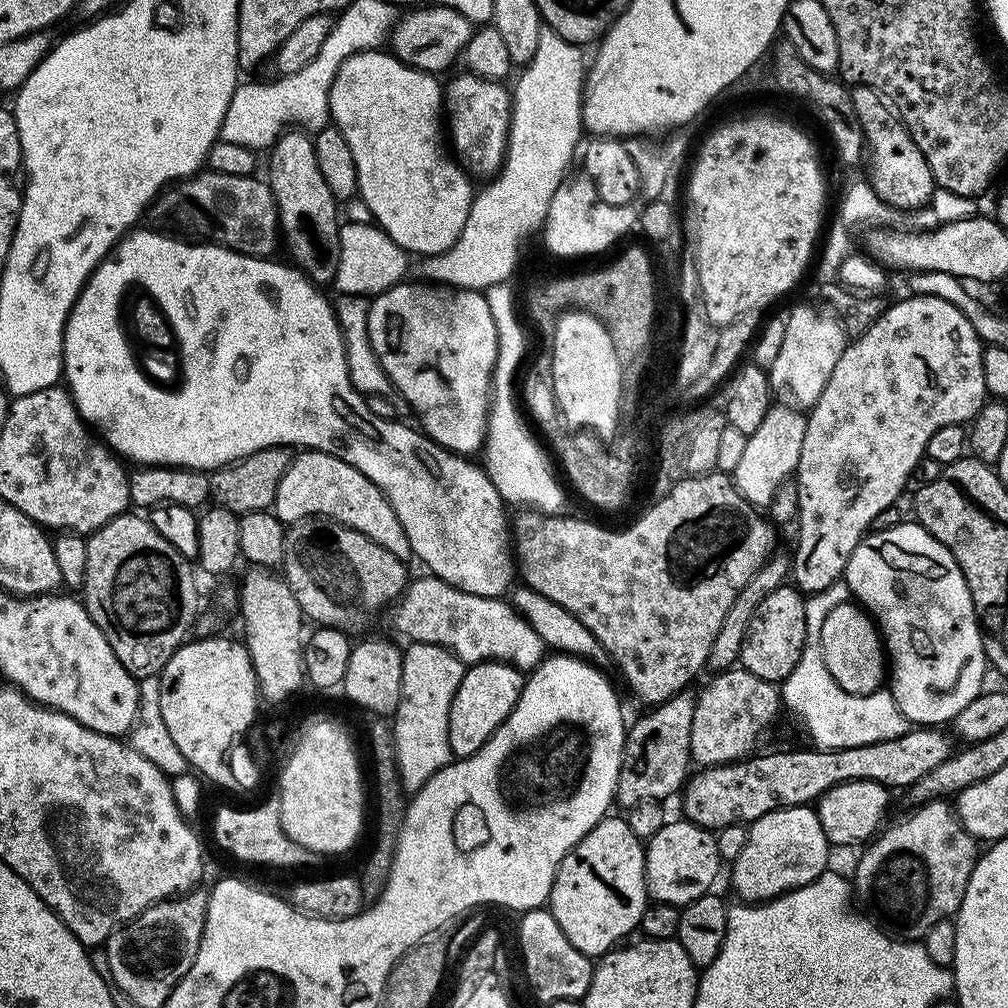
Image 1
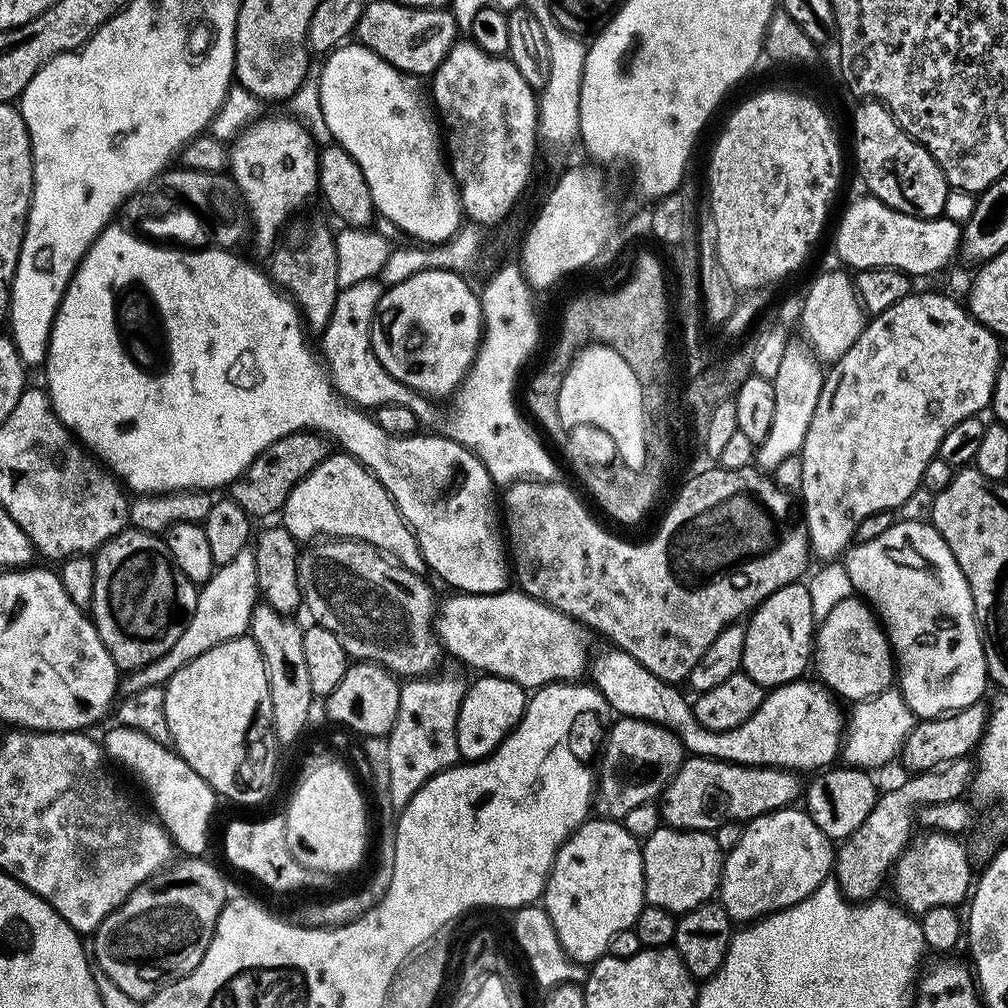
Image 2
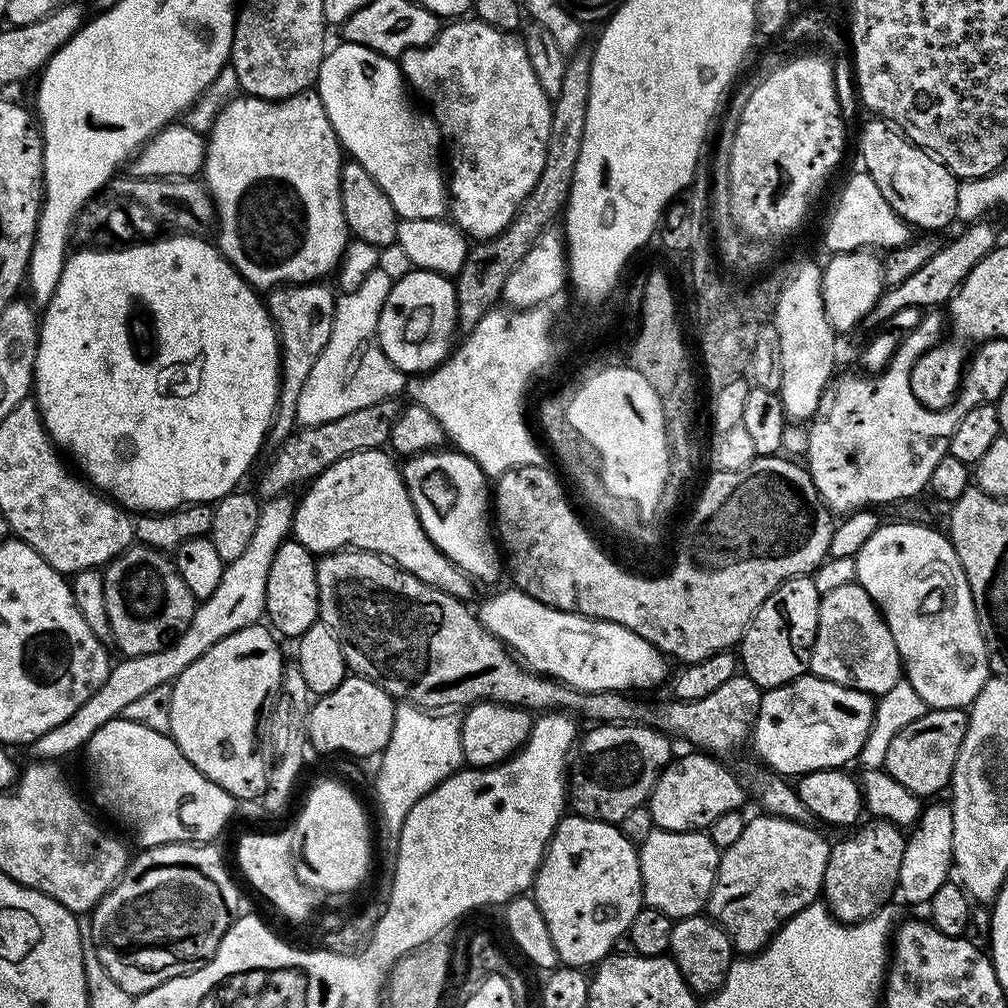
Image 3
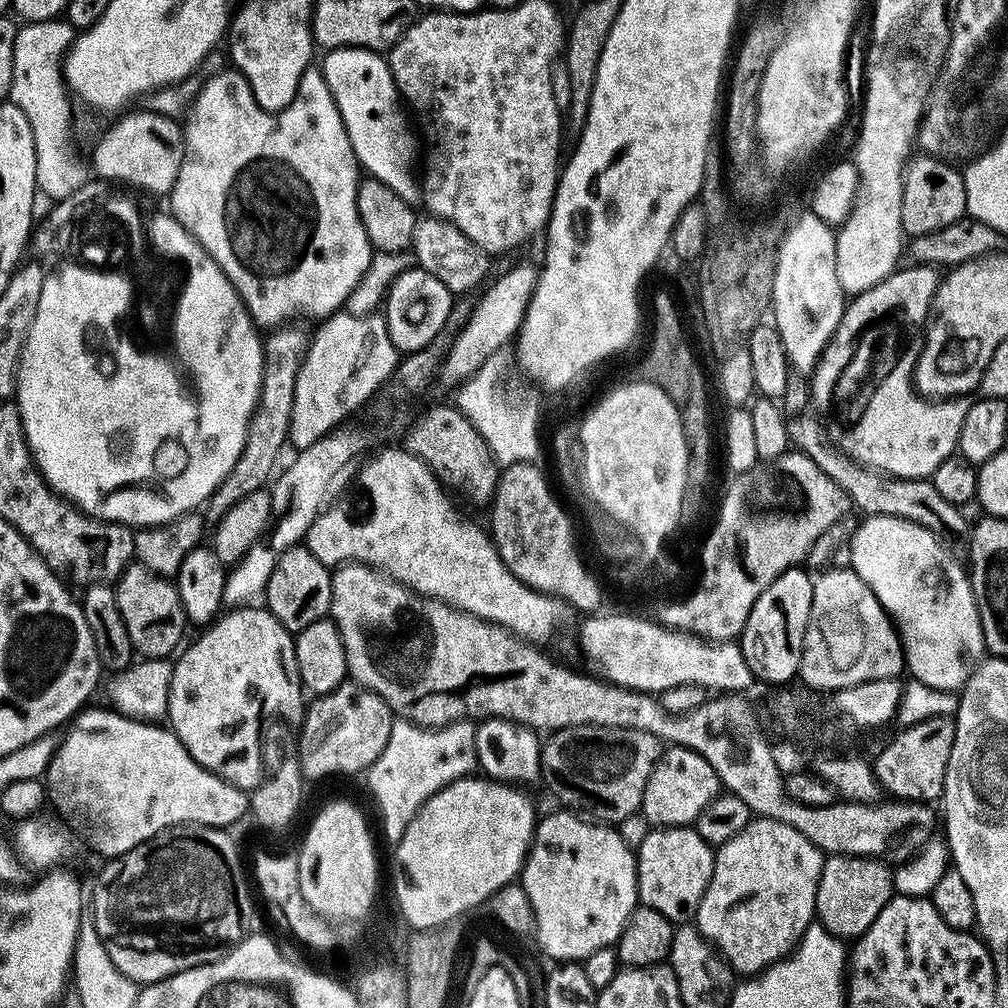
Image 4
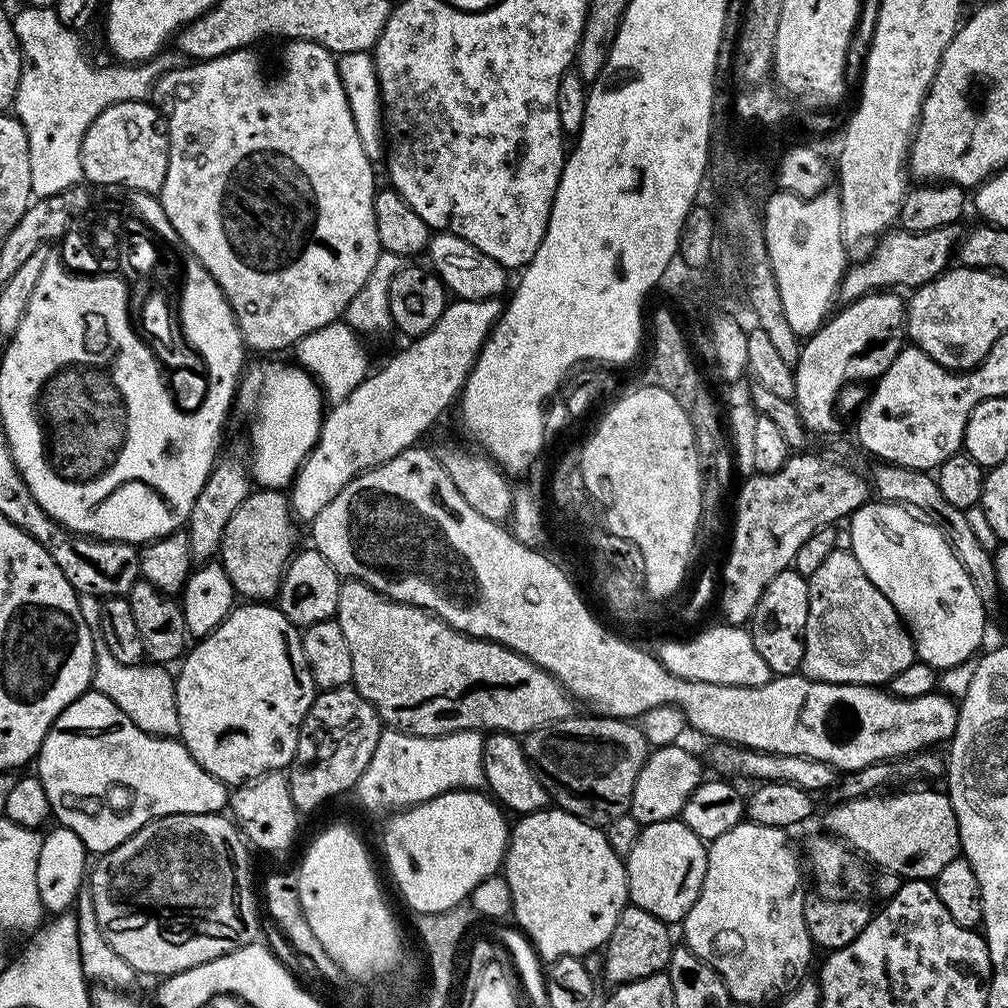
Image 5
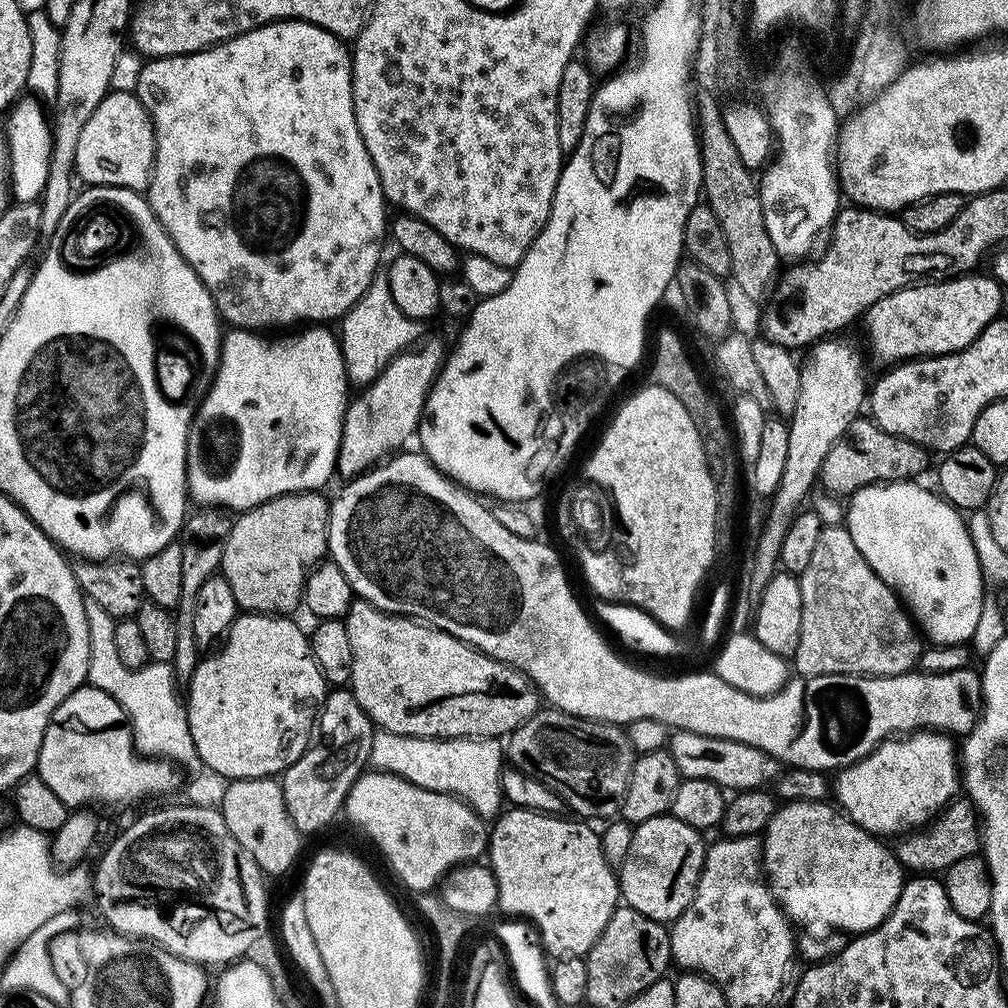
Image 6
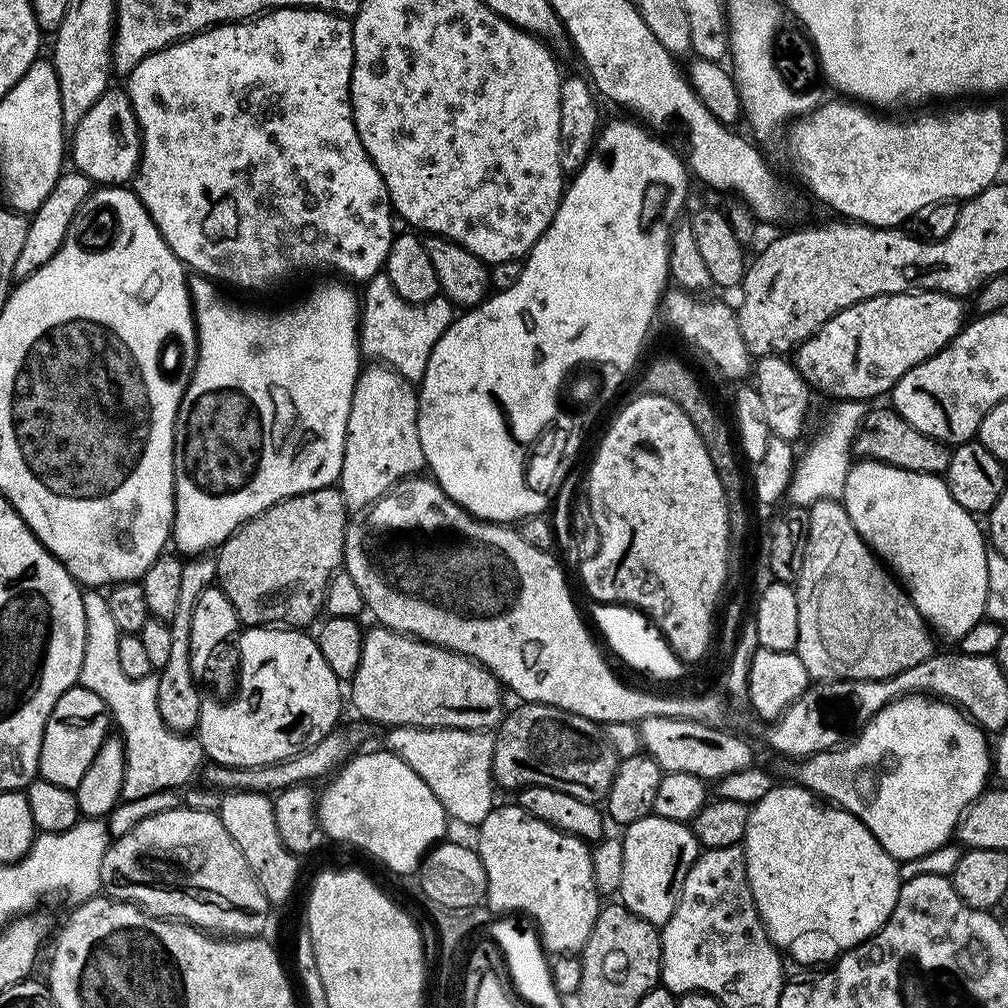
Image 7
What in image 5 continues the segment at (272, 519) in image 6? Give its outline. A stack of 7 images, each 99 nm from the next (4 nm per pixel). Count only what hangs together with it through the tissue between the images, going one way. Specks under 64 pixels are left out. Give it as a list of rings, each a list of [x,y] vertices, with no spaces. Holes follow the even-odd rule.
[[[260,488],[246,497],[242,506],[230,514],[230,522],[226,522],[226,530],[222,534],[222,542],[218,553],[218,563],[226,570],[234,590],[245,601],[268,602],[279,593],[280,579],[284,577],[284,569],[297,551],[296,545],[297,521],[289,497],[283,491],[275,488]]]

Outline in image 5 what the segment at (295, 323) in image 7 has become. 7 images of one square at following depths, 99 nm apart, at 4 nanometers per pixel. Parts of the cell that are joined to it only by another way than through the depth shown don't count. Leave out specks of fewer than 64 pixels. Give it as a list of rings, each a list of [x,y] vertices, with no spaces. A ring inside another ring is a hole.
[[[264,358],[261,364],[256,364],[247,369],[243,373],[242,379],[240,381],[240,387],[238,389],[239,403],[244,403],[246,407],[252,408],[252,460],[250,459],[250,475],[260,488],[275,488],[277,490],[284,490],[291,485],[292,481],[295,480],[297,472],[300,471],[302,465],[304,465],[304,459],[312,453],[312,447],[315,446],[316,440],[320,436],[320,425],[324,422],[324,417],[326,415],[326,401],[321,393],[320,385],[317,381],[312,379],[310,373],[304,371],[303,368],[297,366],[295,363],[289,362],[289,364],[279,364],[279,359]]]

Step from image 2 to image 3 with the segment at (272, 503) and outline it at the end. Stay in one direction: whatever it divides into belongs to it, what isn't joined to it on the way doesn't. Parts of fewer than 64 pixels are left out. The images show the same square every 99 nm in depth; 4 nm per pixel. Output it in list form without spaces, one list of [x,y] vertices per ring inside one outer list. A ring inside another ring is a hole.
[[[395,399],[383,400],[381,404],[362,406],[362,410],[354,410],[354,414],[342,414],[342,418],[334,418],[334,422],[322,422],[322,426],[297,427],[273,451],[276,453],[268,469],[260,476],[259,495],[271,498],[287,493],[291,484],[319,476],[334,462],[350,454],[371,448],[383,449],[388,444],[390,430],[394,430],[394,422],[400,413],[396,403]]]

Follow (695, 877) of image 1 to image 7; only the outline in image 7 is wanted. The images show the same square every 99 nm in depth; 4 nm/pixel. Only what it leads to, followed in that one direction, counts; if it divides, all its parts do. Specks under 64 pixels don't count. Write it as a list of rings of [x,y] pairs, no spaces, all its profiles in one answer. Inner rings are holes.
[[[655,814],[627,825],[623,829],[622,839],[624,853],[622,854],[622,886],[618,893],[619,903],[634,914],[638,914],[638,918],[662,926],[671,918],[678,906],[682,882],[686,882],[686,874],[690,870],[690,866],[702,851],[700,844],[696,841],[696,836],[687,823],[667,820]]]

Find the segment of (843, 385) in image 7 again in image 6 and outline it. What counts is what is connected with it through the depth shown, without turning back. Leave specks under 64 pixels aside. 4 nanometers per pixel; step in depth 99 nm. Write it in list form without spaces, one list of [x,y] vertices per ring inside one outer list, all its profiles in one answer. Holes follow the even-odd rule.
[[[969,274],[953,276],[951,280],[921,282],[910,288],[903,288],[894,294],[886,294],[874,306],[870,306],[862,317],[862,325],[868,331],[868,340],[872,343],[872,356],[881,360],[884,366],[895,366],[901,362],[945,356],[951,352],[962,350],[990,326],[990,322],[1001,315],[1000,307],[1004,304],[1005,289],[991,275]]]

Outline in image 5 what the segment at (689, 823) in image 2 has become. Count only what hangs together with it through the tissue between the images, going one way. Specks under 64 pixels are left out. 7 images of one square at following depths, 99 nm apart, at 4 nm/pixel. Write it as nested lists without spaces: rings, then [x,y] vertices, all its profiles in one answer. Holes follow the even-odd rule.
[[[677,742],[670,746],[652,748],[642,770],[638,770],[638,782],[634,782],[628,815],[633,816],[641,826],[677,819],[686,806],[686,798],[690,798],[700,781],[705,779],[706,772],[700,765],[699,758],[682,745],[683,743]]]

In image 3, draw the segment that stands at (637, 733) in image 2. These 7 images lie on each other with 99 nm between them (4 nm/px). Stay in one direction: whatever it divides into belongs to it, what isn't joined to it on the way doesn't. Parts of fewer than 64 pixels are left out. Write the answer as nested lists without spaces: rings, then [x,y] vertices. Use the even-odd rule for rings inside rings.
[[[643,723],[596,724],[581,735],[566,772],[566,796],[577,813],[592,820],[619,825],[630,810],[647,805],[652,787],[673,759],[673,741],[665,733]]]

